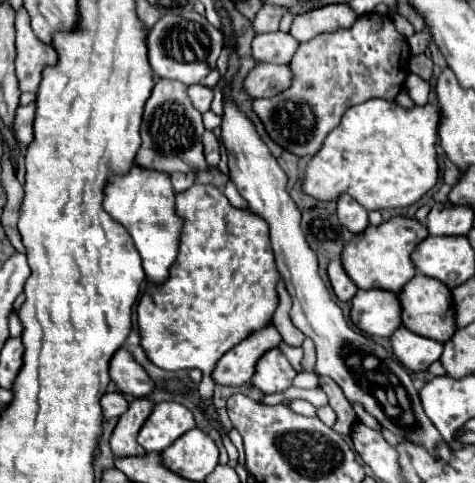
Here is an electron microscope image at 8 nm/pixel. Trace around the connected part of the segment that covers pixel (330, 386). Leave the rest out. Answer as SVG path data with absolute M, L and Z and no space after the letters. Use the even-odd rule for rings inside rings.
M321 378L319 386L327 392L329 406L337 414L337 422L333 424L333 430L337 434L341 434L341 436L349 436L351 428L353 428L353 424L357 420L351 404L349 404L349 400L345 400L345 396L341 396L341 388L337 388L337 384L333 384L333 380L329 380L329 378Z

